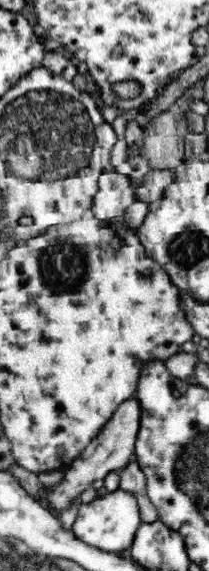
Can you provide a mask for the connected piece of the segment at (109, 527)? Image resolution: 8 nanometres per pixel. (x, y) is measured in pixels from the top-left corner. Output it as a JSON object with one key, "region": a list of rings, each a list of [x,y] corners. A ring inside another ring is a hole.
{"region":[[[118,488],[107,495],[98,497],[90,504],[81,502],[77,507],[71,531],[74,537],[86,546],[105,553],[117,554],[119,551],[130,549],[135,532],[142,522],[136,497]]]}

